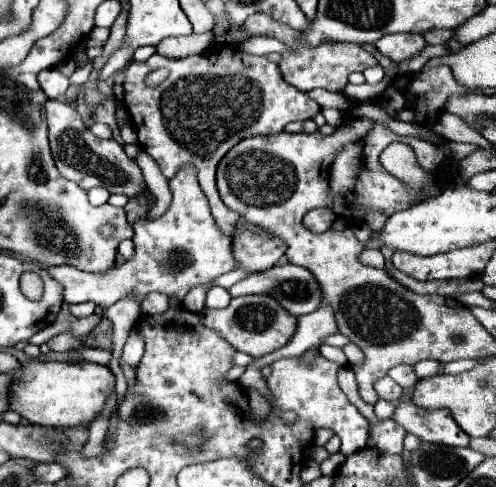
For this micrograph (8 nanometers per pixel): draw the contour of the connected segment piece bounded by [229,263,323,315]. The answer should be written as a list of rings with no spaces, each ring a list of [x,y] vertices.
[[[281,265],[281,267],[271,267],[263,273],[255,273],[239,283],[235,283],[229,293],[233,297],[241,297],[241,295],[253,295],[253,293],[267,293],[271,297],[277,297],[277,301],[293,315],[307,315],[307,313],[313,313],[321,301],[323,301],[323,293],[321,293],[321,287],[317,283],[317,279],[313,277],[311,271],[307,271],[305,267],[299,267],[299,265]]]

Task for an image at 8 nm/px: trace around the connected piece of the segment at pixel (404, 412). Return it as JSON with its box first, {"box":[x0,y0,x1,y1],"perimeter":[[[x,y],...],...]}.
{"box":[393,399,471,447],"perimeter":[[[403,399],[393,415],[393,419],[405,427],[409,433],[417,435],[421,441],[449,447],[469,447],[471,437],[451,419],[447,409],[423,411],[415,407],[411,399]]]}

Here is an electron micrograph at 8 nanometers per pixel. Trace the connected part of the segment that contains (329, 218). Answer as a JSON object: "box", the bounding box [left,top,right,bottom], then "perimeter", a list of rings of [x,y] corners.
{"box":[303,209,335,233],"perimeter":[[[311,209],[307,215],[305,215],[305,219],[303,219],[303,223],[305,223],[305,227],[309,229],[309,231],[313,231],[313,233],[323,233],[323,231],[327,231],[329,227],[331,227],[331,223],[335,221],[335,213],[331,211],[331,209]]]}

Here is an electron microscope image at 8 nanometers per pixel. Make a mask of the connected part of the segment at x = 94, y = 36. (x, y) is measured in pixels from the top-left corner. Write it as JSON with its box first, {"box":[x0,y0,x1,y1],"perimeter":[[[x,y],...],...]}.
{"box":[85,27,109,47],"perimeter":[[[95,27],[95,29],[87,35],[85,43],[87,43],[87,47],[101,47],[101,45],[107,41],[107,37],[109,37],[109,29]]]}

